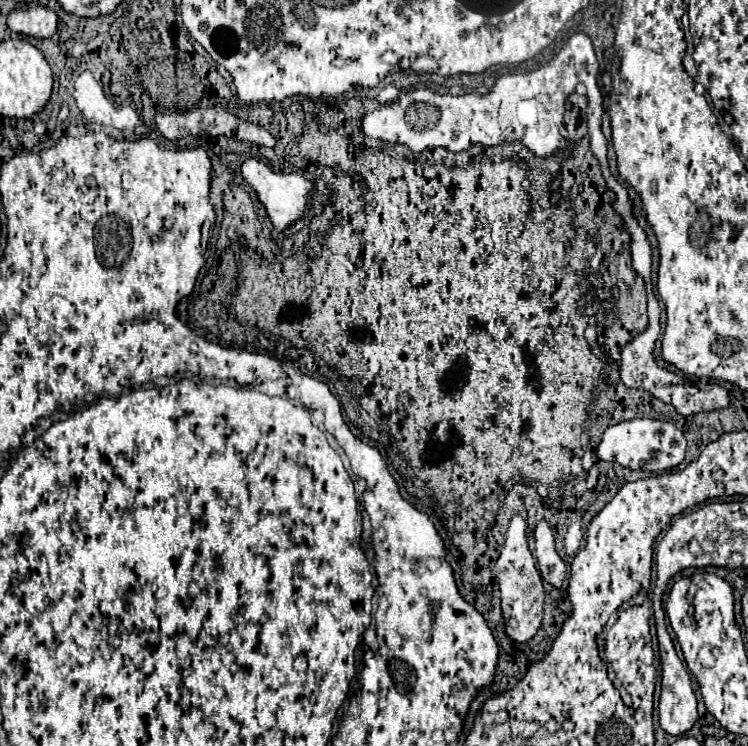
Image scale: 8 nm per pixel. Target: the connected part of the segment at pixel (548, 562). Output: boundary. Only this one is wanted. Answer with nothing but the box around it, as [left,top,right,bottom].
[534,519,566,589]

